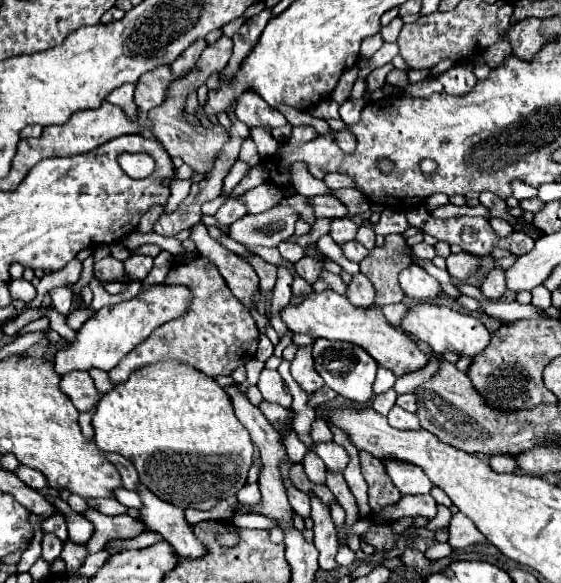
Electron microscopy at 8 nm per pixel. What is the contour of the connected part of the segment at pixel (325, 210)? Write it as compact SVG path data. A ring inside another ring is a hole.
M331 194L307 198L307 204L313 208L315 218L341 218L341 216L347 216L345 206L337 198L333 198Z

